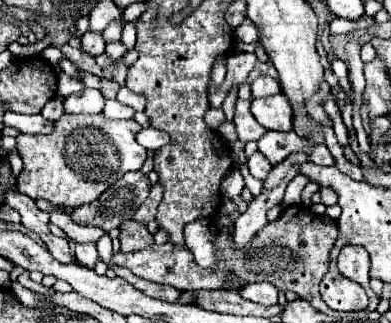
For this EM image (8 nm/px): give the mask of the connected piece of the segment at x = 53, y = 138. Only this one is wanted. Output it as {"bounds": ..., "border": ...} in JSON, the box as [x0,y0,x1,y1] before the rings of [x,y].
{"bounds":[17,114,147,208],"border":[[[63,114],[55,122],[55,132],[47,136],[39,134],[19,134],[19,154],[23,158],[23,170],[17,176],[17,186],[19,192],[37,200],[43,198],[51,204],[63,204],[67,208],[79,208],[83,204],[89,204],[93,200],[99,200],[99,196],[125,172],[131,170],[141,170],[147,150],[137,144],[135,134],[141,130],[141,126],[131,118],[131,120],[111,120],[103,118],[103,114]]]}

